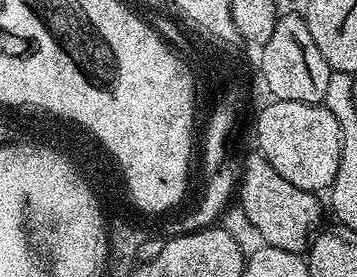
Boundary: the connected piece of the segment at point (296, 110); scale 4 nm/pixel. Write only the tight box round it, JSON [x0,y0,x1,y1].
[257,98,341,194]

